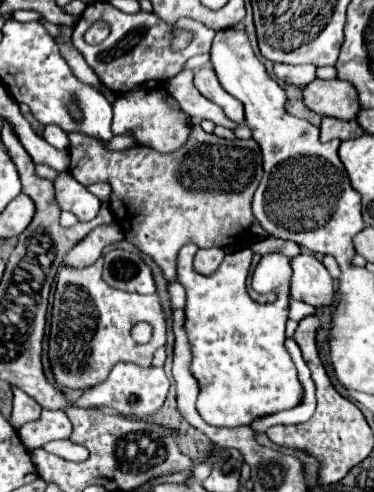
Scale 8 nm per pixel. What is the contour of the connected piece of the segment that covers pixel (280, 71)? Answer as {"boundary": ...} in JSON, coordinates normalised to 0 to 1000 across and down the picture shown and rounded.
{"boundary":[[[832,128],[826,132],[735,132],[735,157],[794,177],[821,177],[832,165],[842,165],[848,161],[842,144],[848,136]]]}

